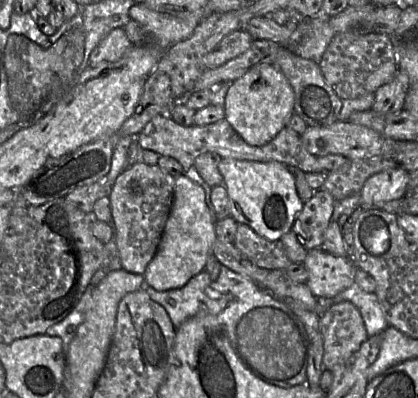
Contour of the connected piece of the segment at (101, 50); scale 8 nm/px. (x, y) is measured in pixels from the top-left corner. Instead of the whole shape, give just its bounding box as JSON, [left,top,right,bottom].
[88,28,134,67]

